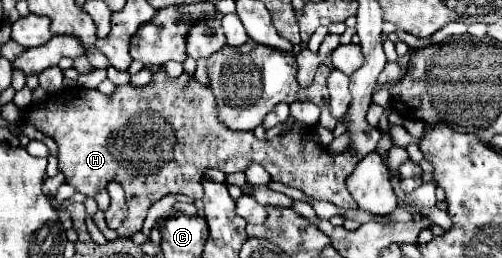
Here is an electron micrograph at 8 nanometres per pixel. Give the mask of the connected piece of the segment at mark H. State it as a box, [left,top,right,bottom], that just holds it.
[22,70,358,232]

